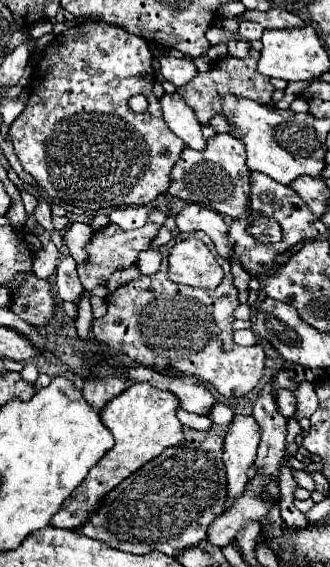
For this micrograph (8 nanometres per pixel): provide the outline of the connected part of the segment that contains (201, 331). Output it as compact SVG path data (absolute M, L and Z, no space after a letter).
M181 236L160 247L161 270L153 276L139 276L107 300L107 314L93 320L93 334L99 342L125 352L141 366L153 368L161 374L175 372L201 378L211 384L225 398L239 398L251 392L261 380L265 354L259 344L239 346L233 340L235 308L241 304L229 260L216 256L225 270L225 278L215 290L191 288L173 284L167 275L169 245L174 246Z

